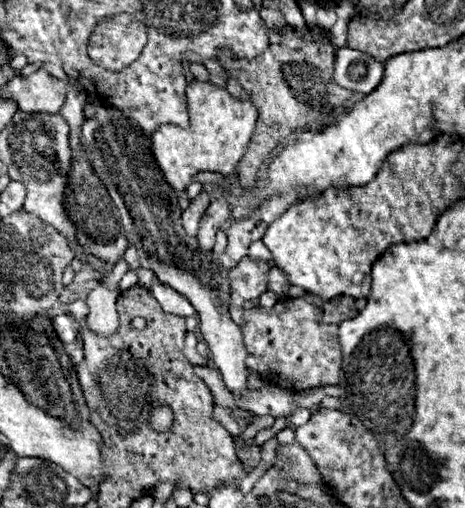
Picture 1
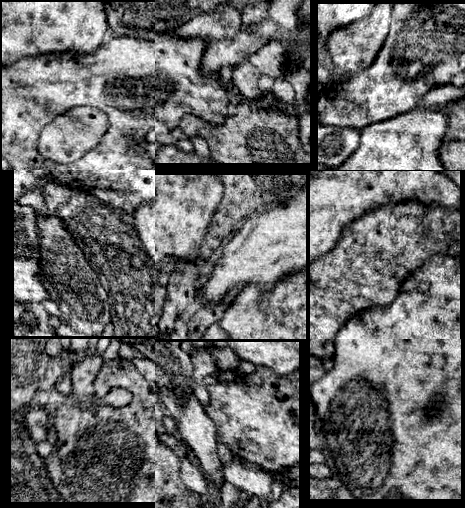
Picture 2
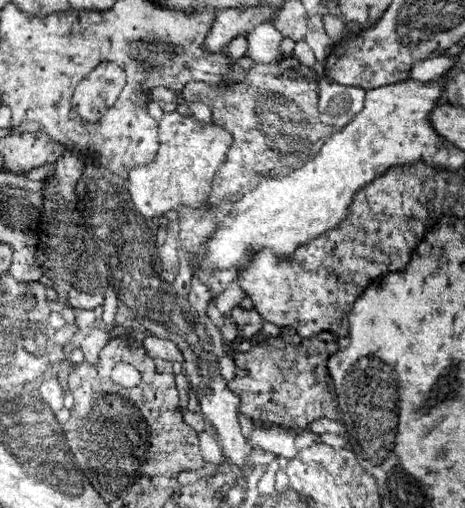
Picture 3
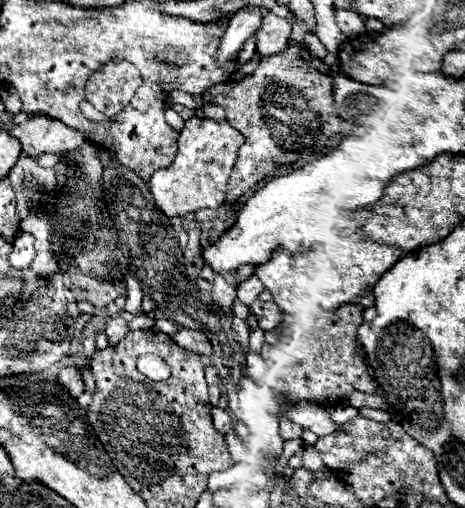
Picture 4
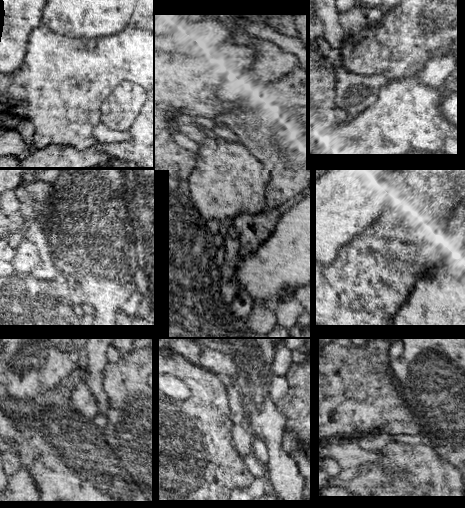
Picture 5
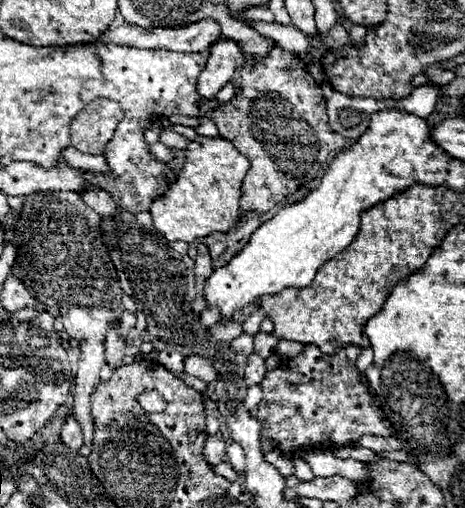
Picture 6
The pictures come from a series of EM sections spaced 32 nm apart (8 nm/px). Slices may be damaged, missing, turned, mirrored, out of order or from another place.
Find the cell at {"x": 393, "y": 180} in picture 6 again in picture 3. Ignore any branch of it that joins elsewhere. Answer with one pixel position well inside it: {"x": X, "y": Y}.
{"x": 392, "y": 129}

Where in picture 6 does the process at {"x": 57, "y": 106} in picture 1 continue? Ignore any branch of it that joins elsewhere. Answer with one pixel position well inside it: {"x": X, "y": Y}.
{"x": 23, "y": 178}

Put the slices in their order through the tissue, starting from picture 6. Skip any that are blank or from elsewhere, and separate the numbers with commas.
6, 5, 4, 3, 2, 1

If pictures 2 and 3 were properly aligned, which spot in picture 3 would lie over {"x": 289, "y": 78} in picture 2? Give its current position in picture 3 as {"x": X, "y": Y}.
{"x": 310, "y": 42}

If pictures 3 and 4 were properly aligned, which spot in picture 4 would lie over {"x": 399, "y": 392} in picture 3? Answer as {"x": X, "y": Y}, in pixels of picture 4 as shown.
{"x": 434, "y": 359}

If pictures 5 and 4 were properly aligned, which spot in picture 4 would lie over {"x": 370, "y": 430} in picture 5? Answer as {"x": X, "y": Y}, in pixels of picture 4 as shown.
{"x": 342, "y": 400}

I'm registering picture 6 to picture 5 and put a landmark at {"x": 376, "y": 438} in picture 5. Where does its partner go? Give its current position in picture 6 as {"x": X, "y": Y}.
{"x": 350, "y": 450}

